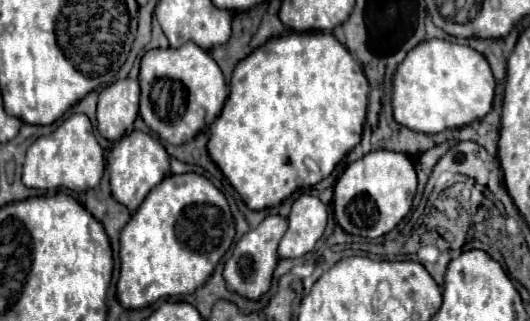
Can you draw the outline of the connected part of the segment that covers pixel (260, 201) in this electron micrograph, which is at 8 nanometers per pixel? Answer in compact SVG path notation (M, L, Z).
M286 33L266 41L242 59L230 81L226 105L210 127L208 153L252 211L280 205L296 189L328 177L350 149L360 143L370 85L360 63L330 33Z

